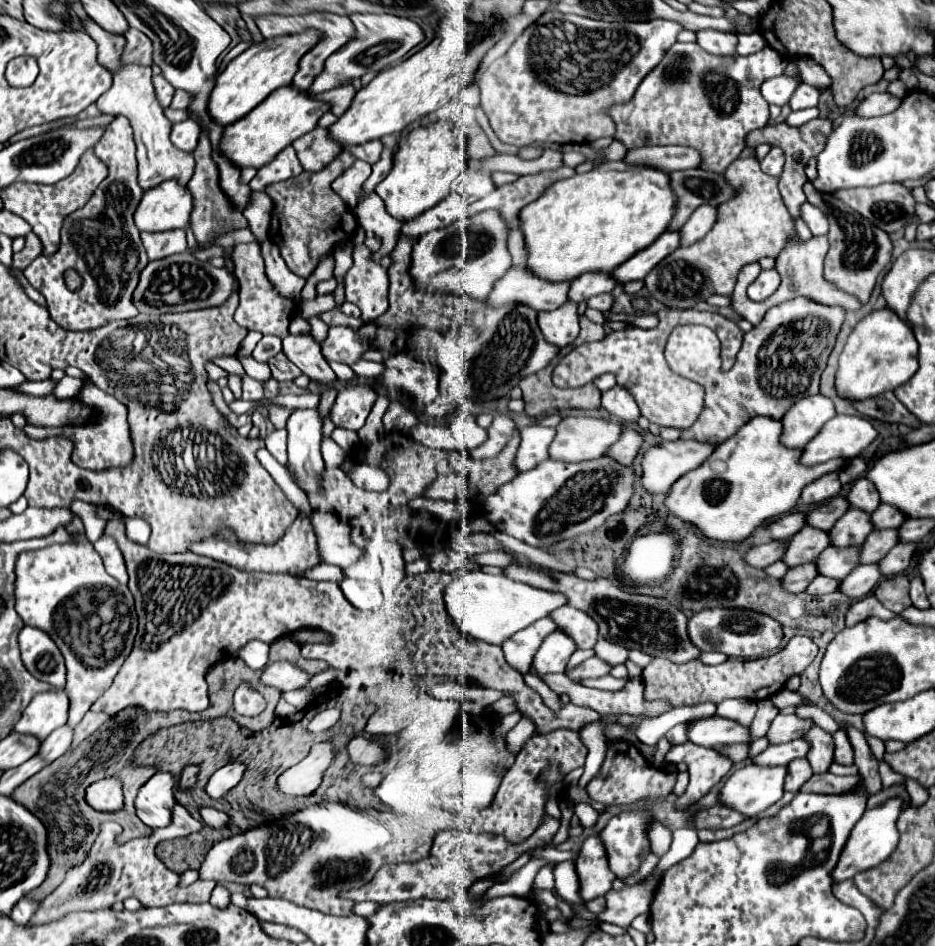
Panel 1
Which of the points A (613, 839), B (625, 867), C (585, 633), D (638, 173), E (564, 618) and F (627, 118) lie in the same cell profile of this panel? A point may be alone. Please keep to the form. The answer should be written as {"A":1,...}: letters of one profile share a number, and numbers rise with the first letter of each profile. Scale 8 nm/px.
{"A":1,"B":1,"C":2,"D":3,"E":2,"F":4}

